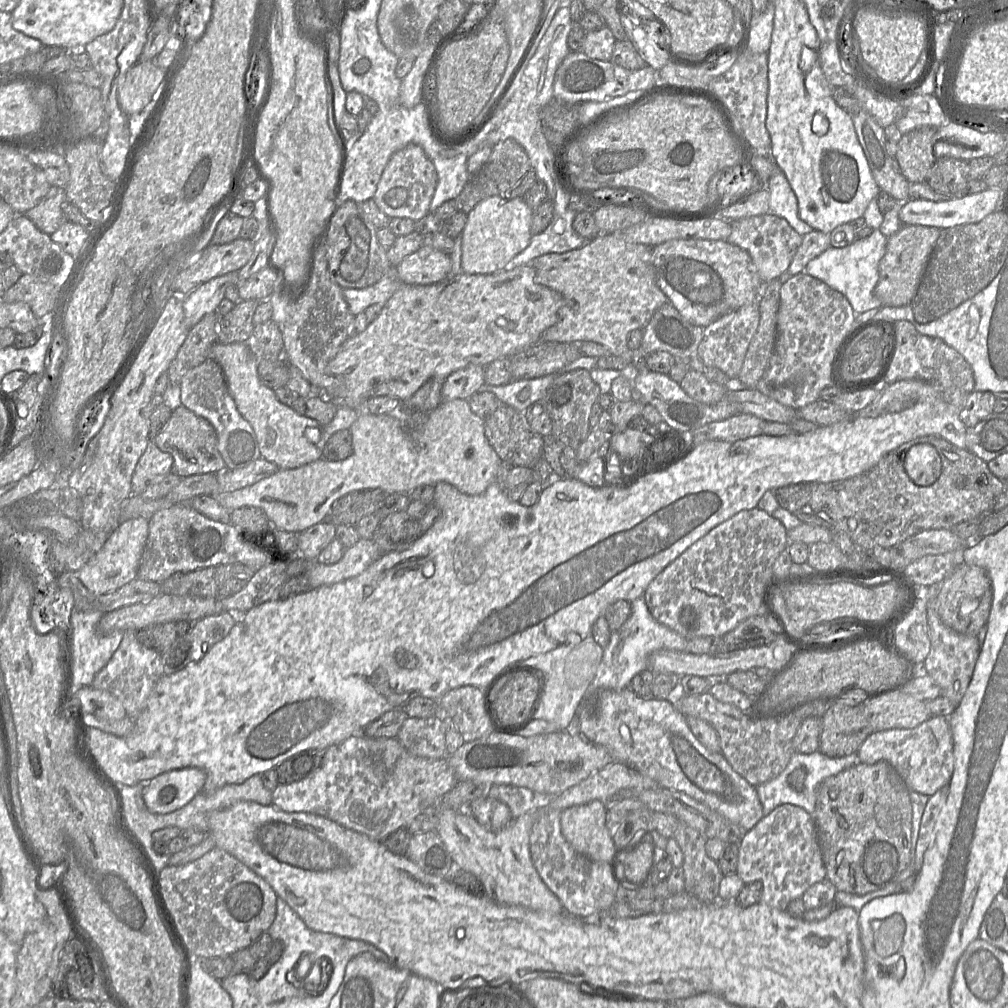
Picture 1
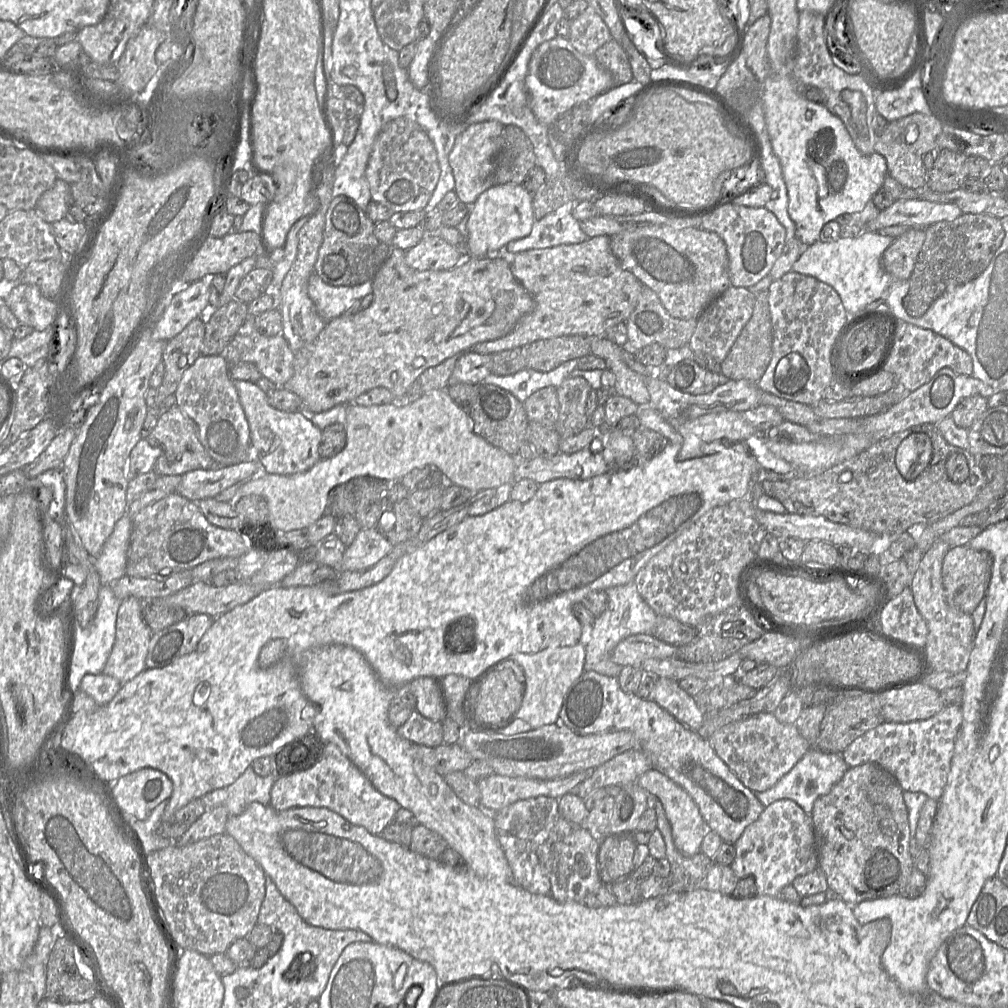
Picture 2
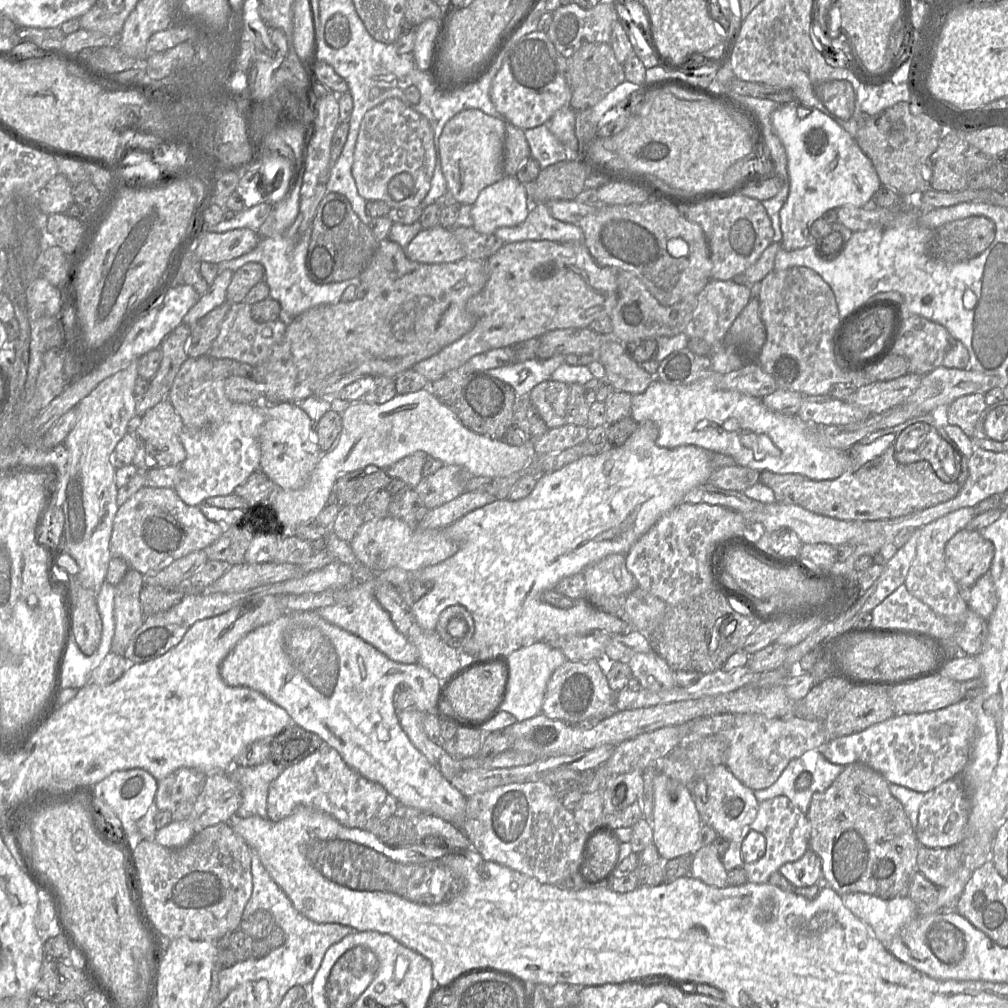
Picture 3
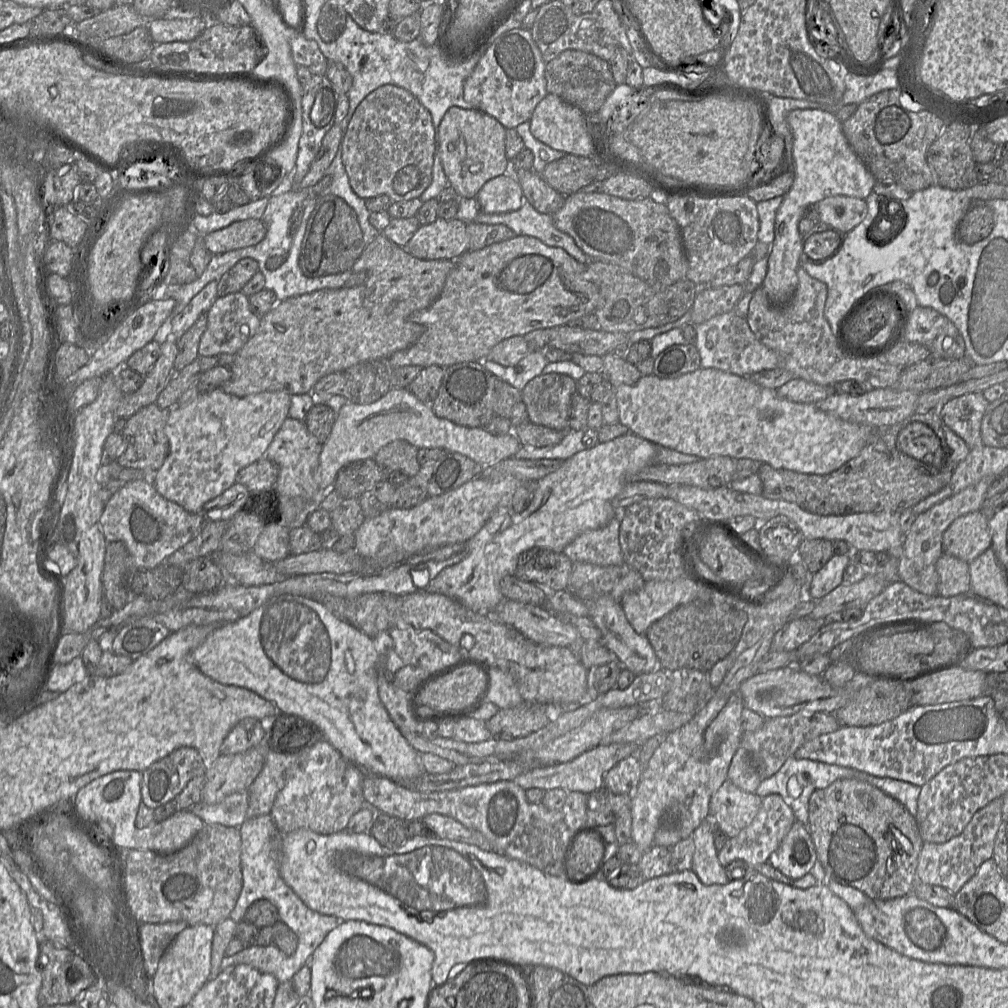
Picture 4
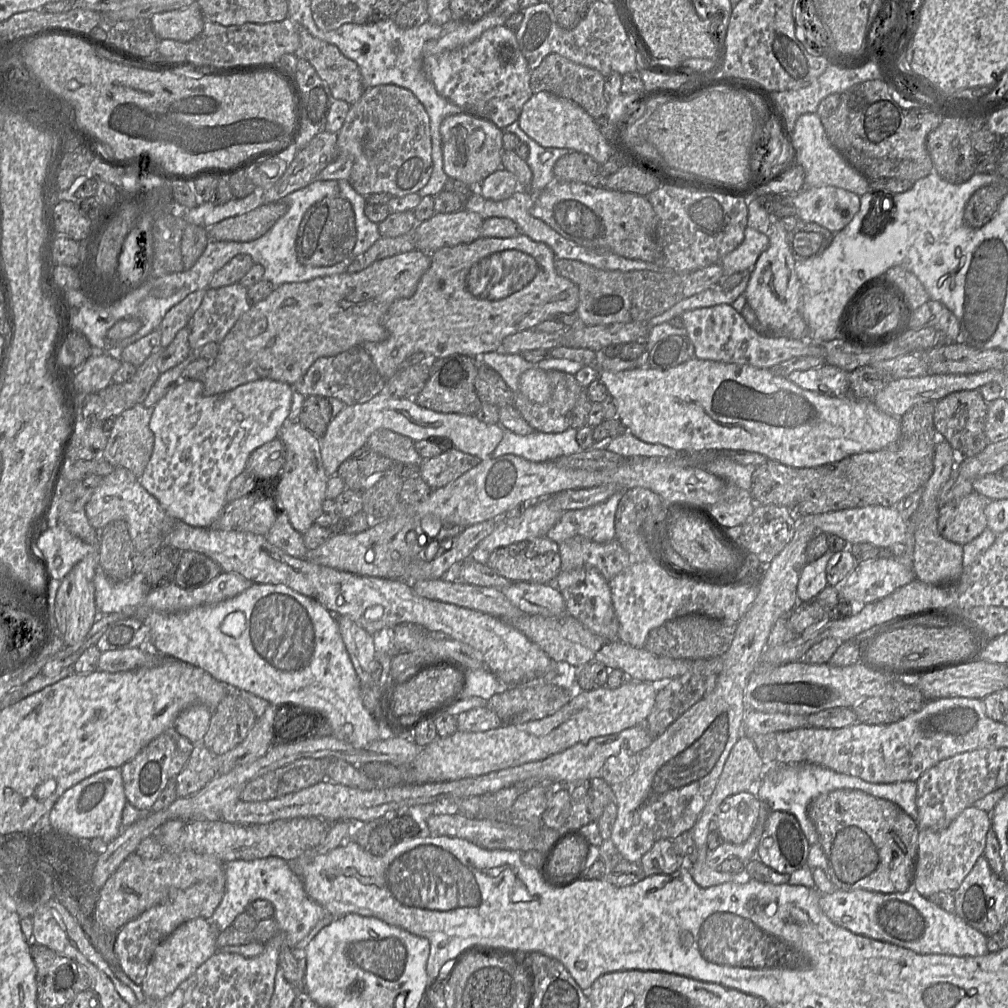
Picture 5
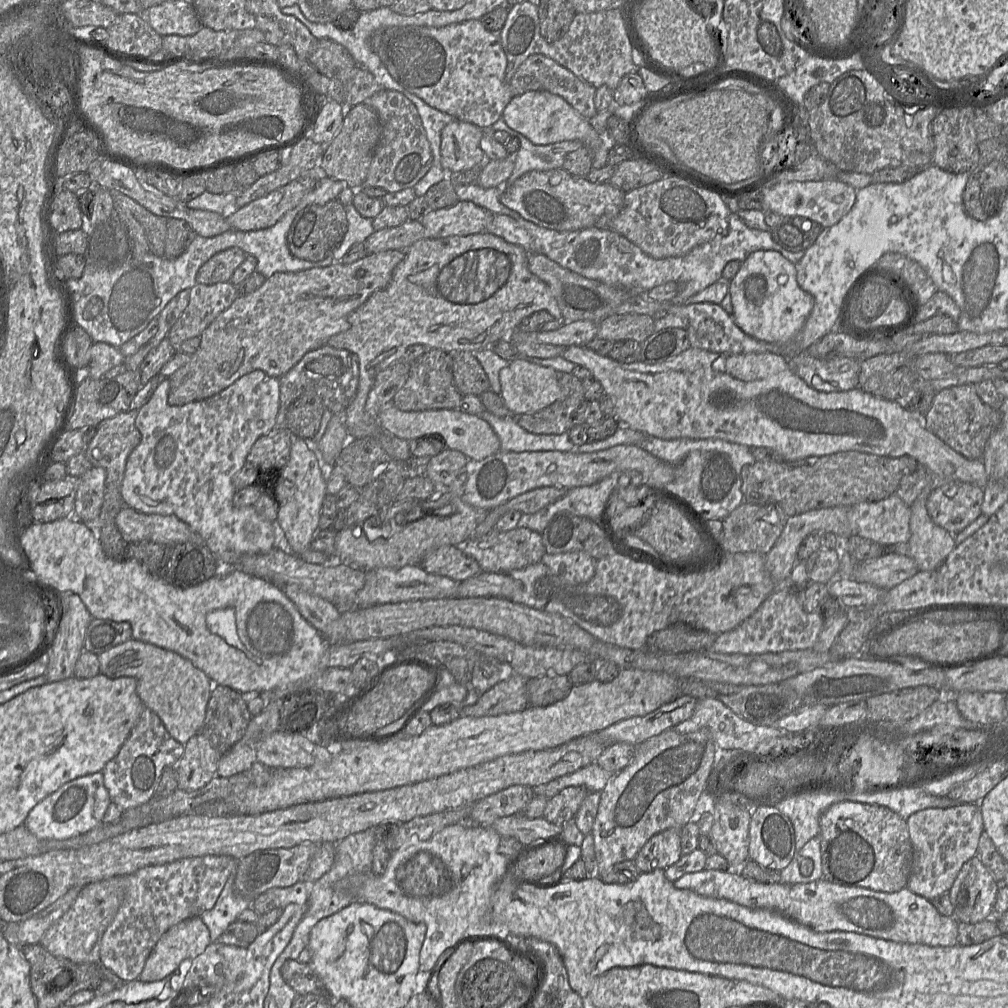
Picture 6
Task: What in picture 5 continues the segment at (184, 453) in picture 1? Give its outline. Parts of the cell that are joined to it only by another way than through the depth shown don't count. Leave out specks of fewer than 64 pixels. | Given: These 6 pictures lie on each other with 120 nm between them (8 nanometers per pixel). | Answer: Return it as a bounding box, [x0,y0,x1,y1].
[103,404,154,477]

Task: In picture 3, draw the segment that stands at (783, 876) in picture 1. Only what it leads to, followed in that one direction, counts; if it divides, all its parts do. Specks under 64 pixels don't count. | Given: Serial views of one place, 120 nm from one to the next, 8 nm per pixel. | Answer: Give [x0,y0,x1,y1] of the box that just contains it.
[721,796,810,883]

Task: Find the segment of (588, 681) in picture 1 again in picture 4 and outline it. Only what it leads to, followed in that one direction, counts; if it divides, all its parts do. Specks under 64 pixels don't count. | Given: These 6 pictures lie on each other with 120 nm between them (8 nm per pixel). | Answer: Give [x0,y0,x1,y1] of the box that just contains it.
[479,667,523,708]

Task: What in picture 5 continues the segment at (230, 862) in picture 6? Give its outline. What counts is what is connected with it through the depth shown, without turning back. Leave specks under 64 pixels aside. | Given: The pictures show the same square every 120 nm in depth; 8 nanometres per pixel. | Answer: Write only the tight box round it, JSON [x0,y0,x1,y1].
[112,883,224,984]

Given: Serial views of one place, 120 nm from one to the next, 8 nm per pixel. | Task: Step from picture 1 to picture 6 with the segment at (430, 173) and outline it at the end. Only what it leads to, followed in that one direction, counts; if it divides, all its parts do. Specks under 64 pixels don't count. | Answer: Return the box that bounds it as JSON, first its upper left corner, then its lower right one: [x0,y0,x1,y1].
[363,89,433,192]

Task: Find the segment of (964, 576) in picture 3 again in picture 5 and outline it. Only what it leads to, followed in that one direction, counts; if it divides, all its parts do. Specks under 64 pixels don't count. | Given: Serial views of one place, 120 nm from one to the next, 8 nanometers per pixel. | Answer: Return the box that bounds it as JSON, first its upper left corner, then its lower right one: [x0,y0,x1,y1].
[937,491,987,546]

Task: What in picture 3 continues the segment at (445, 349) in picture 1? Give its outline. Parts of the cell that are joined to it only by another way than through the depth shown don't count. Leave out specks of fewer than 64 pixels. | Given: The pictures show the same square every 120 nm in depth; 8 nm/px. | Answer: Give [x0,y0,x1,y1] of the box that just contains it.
[252,238,488,404]

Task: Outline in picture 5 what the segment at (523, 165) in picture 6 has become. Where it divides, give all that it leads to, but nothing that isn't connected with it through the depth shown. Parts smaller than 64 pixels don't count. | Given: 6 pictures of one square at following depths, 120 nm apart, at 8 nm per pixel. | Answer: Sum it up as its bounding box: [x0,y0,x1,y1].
[502,121,575,196]

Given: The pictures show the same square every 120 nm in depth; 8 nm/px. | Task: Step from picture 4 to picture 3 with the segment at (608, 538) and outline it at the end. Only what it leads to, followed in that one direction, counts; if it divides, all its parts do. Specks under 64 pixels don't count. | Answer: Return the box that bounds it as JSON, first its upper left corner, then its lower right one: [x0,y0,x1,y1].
[581,554,637,617]

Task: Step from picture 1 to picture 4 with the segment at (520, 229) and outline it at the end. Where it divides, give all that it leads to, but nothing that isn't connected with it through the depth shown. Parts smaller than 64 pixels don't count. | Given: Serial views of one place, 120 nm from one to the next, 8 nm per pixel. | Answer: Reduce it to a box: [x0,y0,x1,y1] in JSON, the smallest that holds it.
[476,171,525,214]

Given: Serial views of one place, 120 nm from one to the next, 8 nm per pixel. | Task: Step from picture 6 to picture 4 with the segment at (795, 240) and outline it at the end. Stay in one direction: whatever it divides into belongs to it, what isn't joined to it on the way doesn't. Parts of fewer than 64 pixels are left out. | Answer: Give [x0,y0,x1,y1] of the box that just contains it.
[802,222,844,262]

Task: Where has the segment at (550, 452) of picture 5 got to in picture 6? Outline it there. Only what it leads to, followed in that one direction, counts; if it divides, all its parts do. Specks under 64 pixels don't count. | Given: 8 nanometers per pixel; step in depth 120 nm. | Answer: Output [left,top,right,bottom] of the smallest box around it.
[480,410,576,452]

